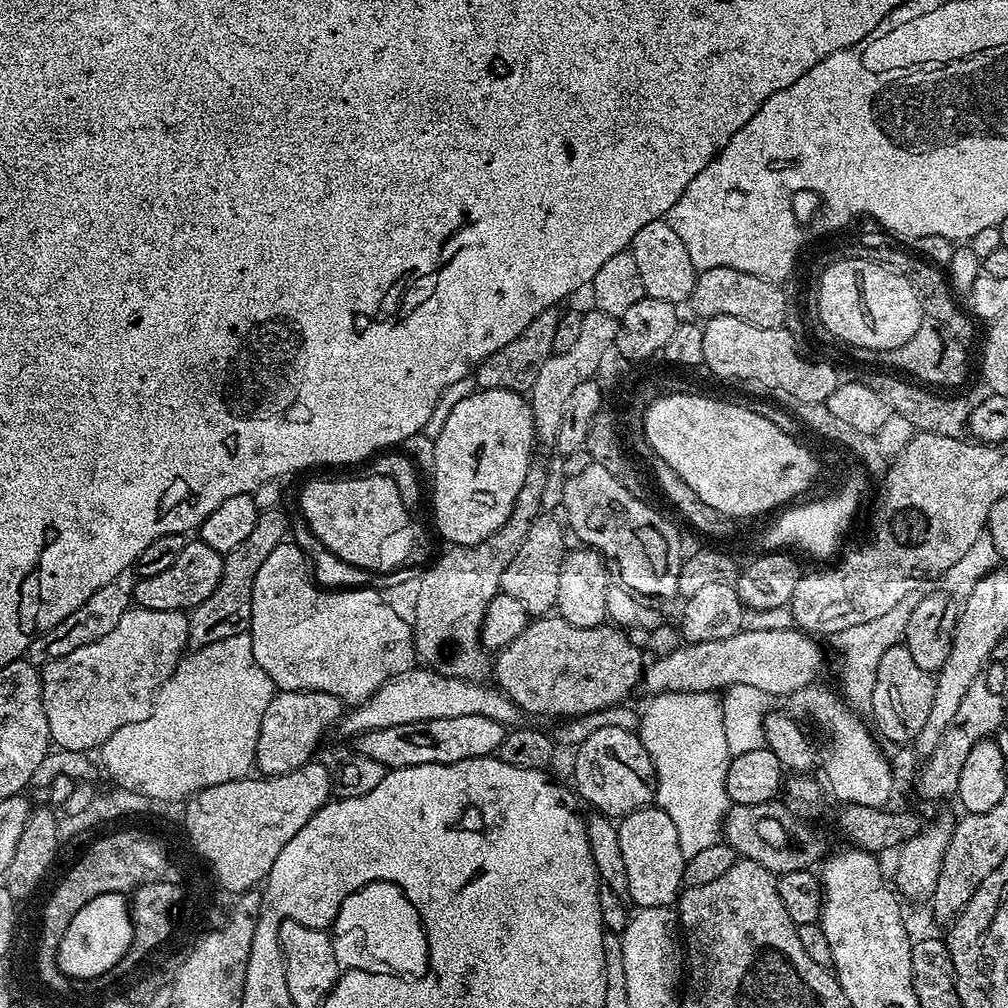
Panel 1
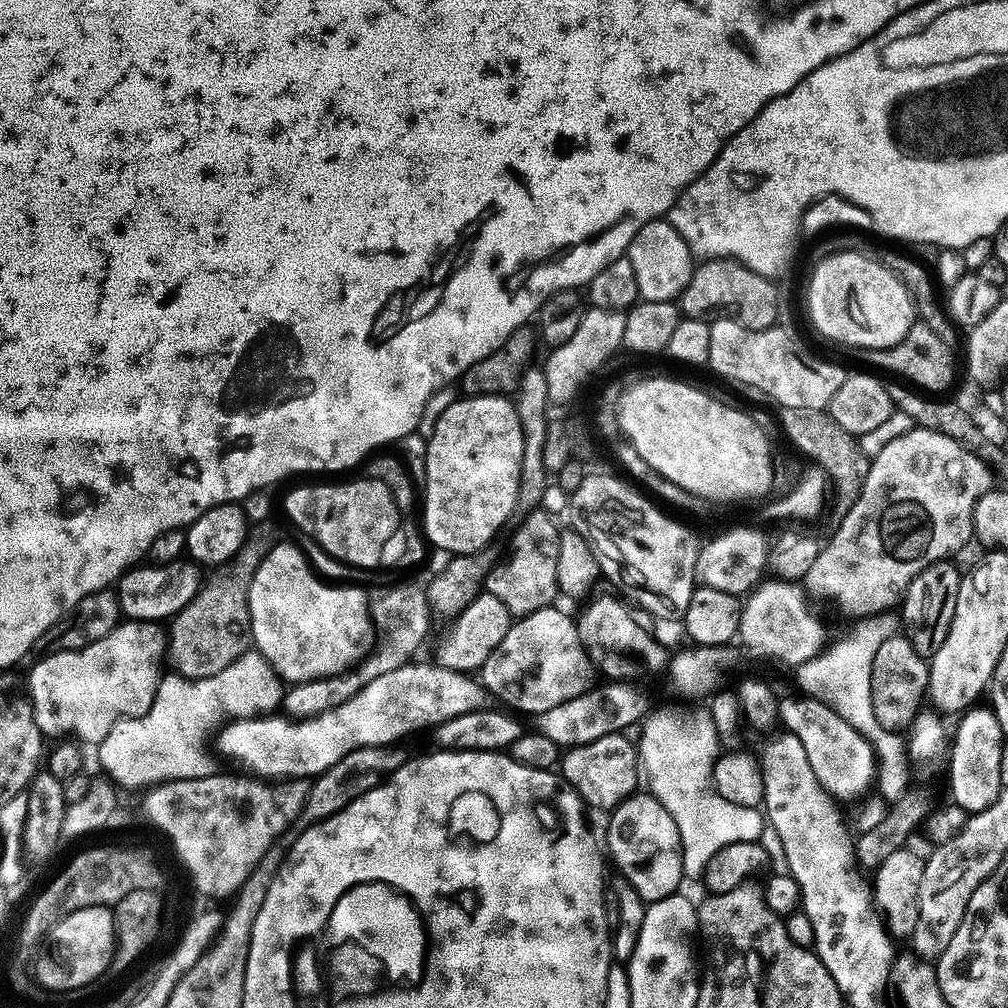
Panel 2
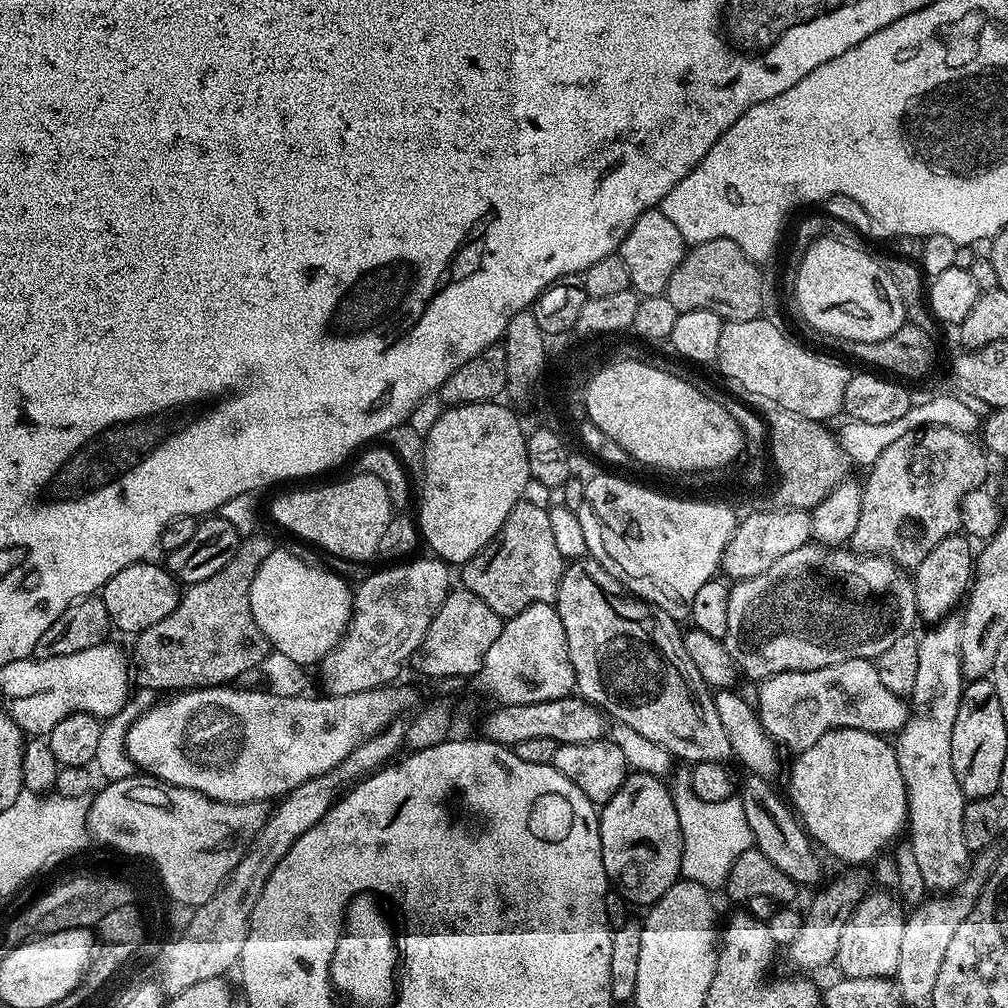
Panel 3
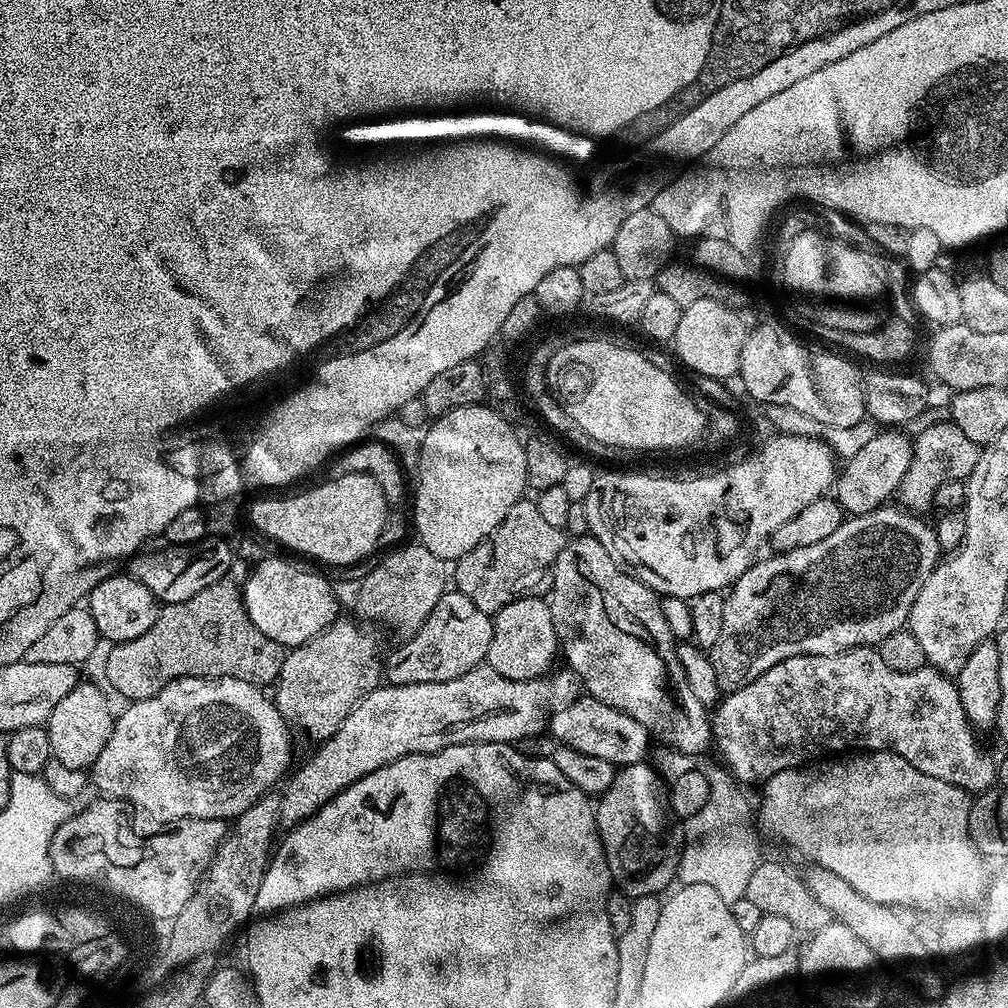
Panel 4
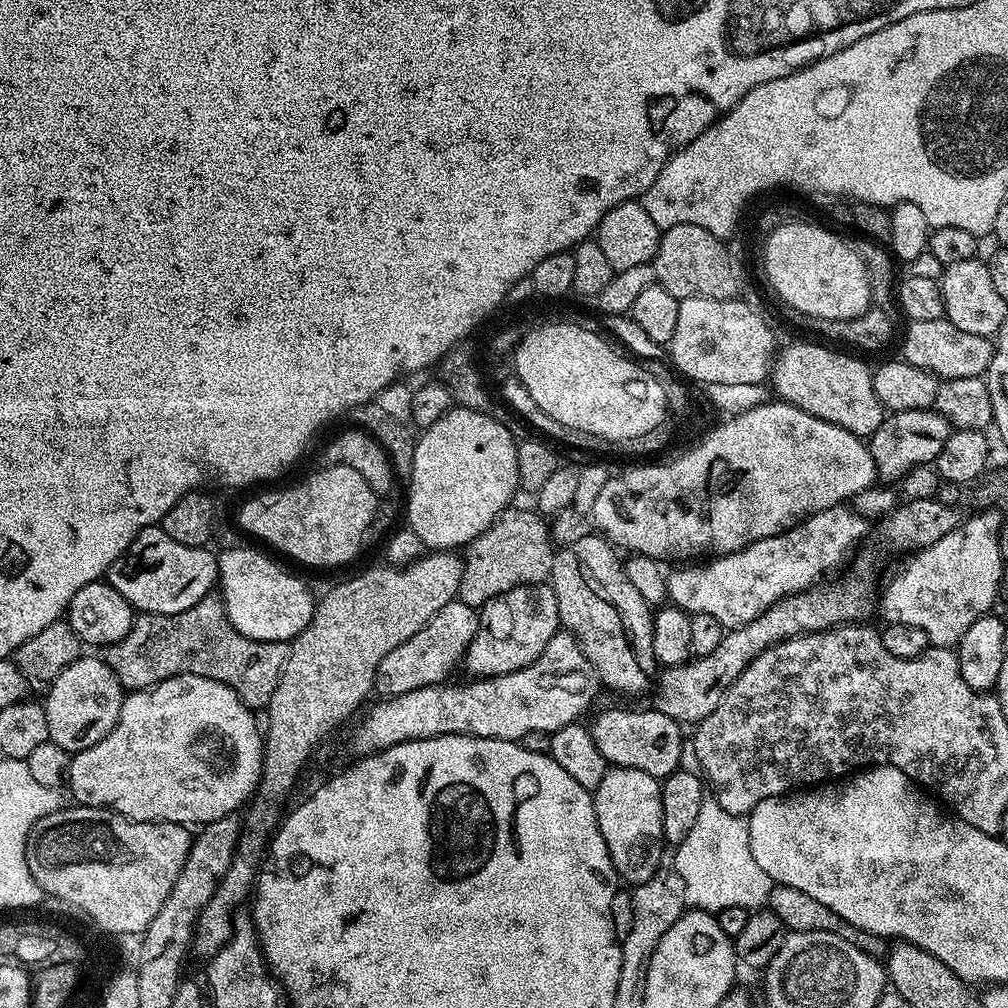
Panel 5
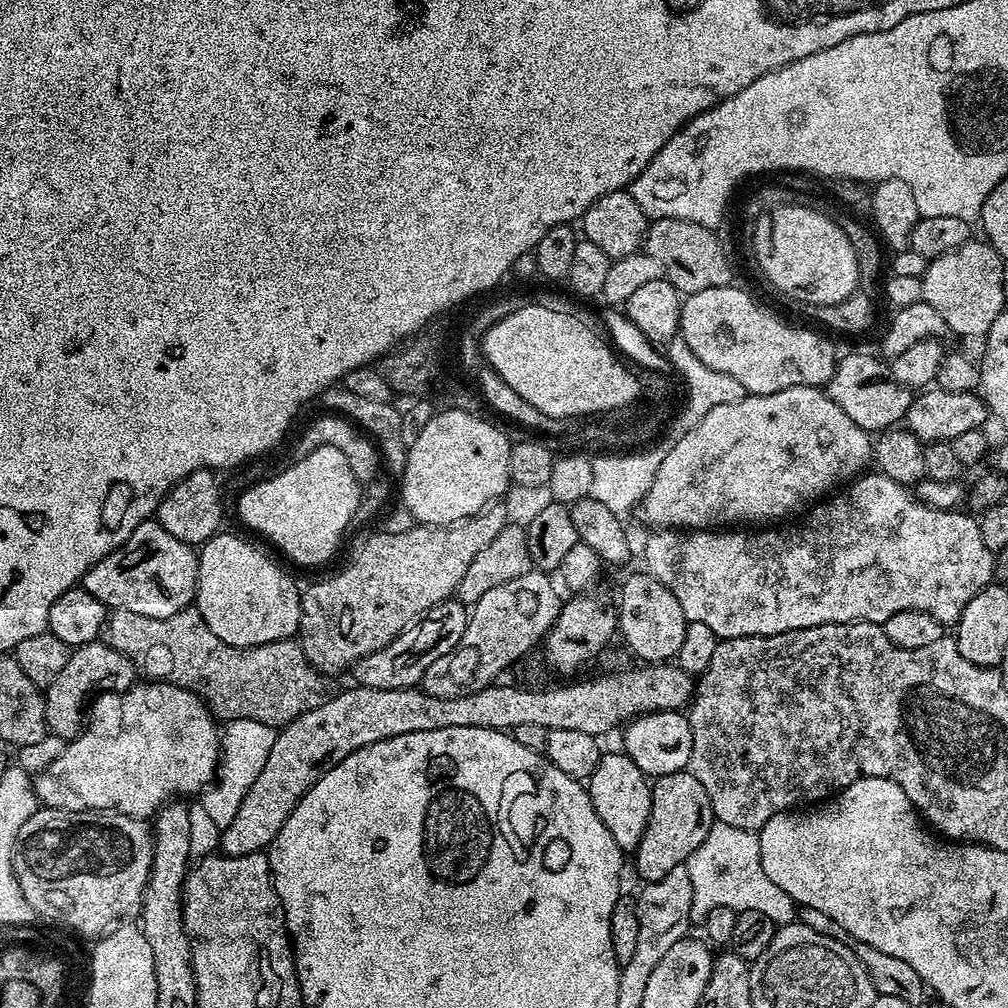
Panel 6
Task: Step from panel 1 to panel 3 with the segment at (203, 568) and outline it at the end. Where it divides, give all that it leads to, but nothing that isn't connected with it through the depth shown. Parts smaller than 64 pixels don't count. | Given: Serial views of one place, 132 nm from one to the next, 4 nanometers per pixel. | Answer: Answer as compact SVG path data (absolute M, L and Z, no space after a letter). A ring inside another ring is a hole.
M141 562L129 564L118 574L107 577L102 587L102 595L106 606L106 614L110 616L112 628L120 632L132 632L138 634L154 622L162 622L174 606L178 606L181 589L174 576L165 567L156 564Z

